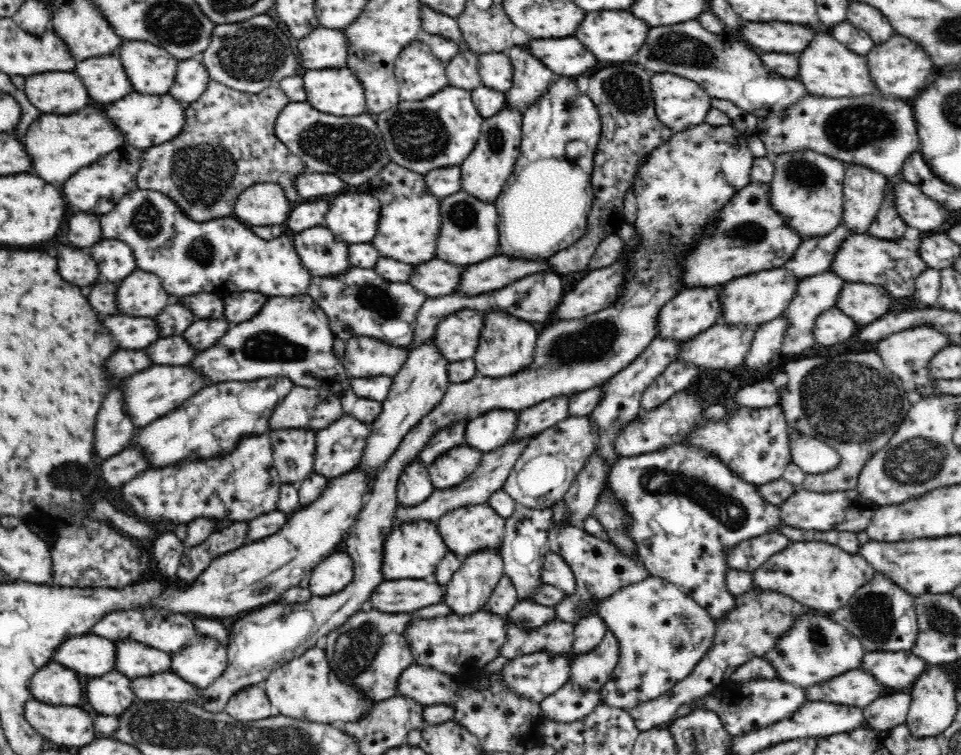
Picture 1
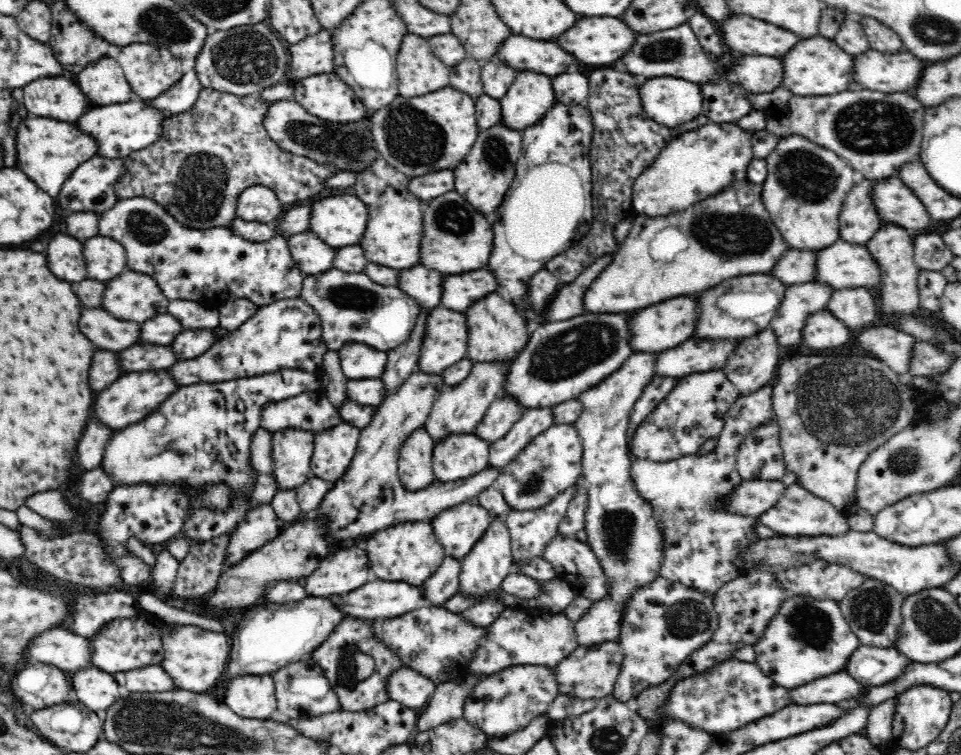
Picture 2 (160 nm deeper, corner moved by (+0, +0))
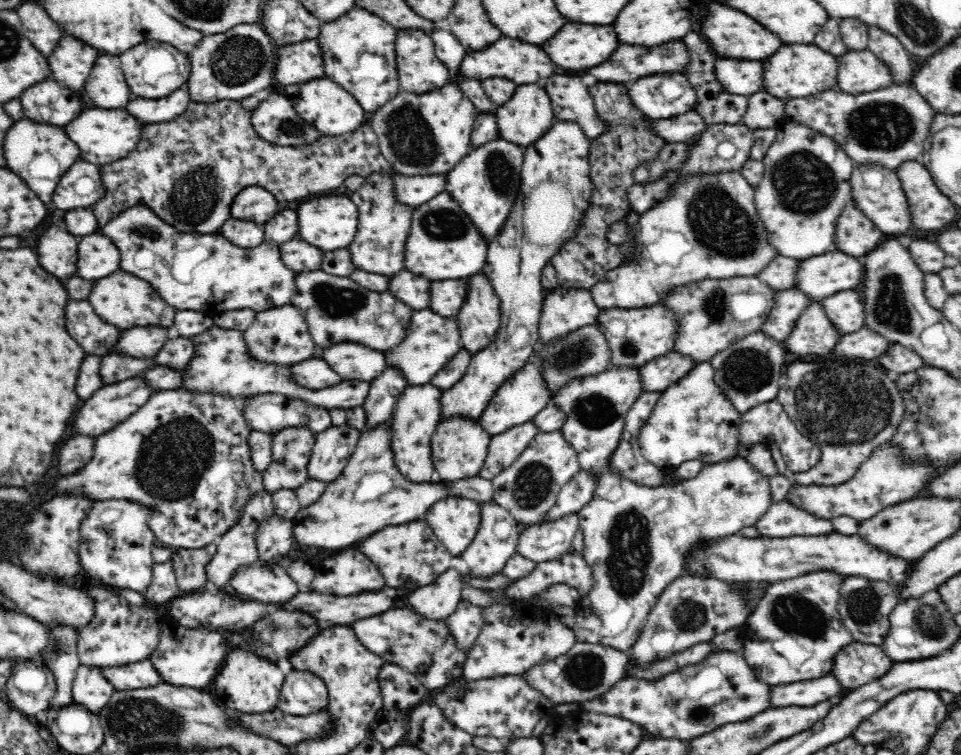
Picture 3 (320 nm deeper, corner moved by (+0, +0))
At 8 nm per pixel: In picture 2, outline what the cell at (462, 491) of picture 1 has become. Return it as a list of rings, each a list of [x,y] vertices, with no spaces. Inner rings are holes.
[[[415,370],[412,376],[398,388],[398,392],[388,395],[388,398],[376,408],[372,420],[361,429],[359,444],[348,470],[342,478],[334,481],[334,486],[326,492],[319,508],[310,515],[305,515],[318,521],[320,527],[324,527],[326,538],[329,536],[336,540],[357,538],[362,541],[368,534],[388,526],[422,520],[430,521],[446,508],[462,502],[475,501],[476,496],[484,488],[493,486],[501,470],[492,467],[487,467],[482,472],[455,483],[445,483],[435,479],[432,484],[428,484],[423,493],[408,490],[401,483],[397,473],[400,449],[414,430],[425,426],[425,420],[432,411],[434,402],[445,389],[442,375],[431,376]]]

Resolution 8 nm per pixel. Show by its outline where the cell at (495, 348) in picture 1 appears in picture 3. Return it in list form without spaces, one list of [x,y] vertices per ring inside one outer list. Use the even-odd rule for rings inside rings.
[[[484,273],[466,278],[466,298],[455,319],[463,347],[473,354],[486,348],[500,328],[500,299]]]

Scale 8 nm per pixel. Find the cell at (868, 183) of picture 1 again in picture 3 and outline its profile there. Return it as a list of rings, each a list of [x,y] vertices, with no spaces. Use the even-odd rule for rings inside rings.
[[[850,200],[836,224],[835,250],[862,260],[886,237],[886,234],[856,207],[856,203]]]

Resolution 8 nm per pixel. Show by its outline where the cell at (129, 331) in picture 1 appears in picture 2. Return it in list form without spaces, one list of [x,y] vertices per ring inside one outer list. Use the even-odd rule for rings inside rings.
[[[86,308],[80,316],[80,332],[84,332],[98,348],[120,352],[138,342],[140,324],[126,320],[120,322],[104,310]]]

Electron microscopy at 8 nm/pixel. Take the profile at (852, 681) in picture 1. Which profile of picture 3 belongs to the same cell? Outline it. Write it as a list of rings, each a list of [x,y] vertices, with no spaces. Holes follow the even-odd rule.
[[[828,674],[820,680],[804,680],[784,685],[770,685],[770,707],[812,706],[842,692],[838,680]]]

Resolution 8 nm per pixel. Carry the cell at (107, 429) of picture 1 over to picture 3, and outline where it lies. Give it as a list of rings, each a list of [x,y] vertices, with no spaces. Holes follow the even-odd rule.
[[[76,436],[64,442],[60,456],[58,456],[58,472],[70,474],[80,470],[86,462],[92,459],[94,451],[94,438],[90,436]]]

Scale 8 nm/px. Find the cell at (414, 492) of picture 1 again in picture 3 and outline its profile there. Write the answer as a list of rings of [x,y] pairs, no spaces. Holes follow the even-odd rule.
[[[430,385],[408,386],[399,396],[389,421],[391,452],[398,470],[410,481],[427,484],[436,476],[431,453],[431,439],[441,420],[443,392]]]

